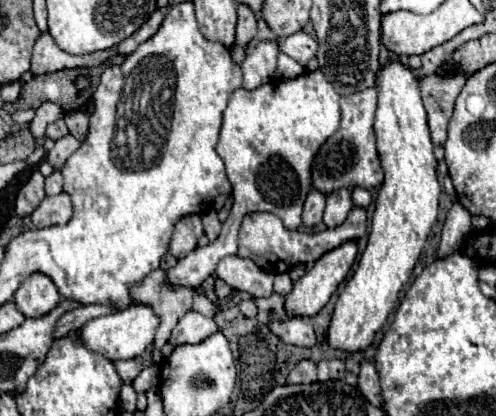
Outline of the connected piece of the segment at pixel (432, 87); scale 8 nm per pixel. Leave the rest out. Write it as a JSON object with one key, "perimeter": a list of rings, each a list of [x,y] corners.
{"perimeter":[[[462,72],[448,74],[448,76],[432,74],[432,76],[422,78],[422,82],[420,82],[424,106],[428,112],[428,126],[430,126],[434,144],[446,142],[448,120],[452,116],[456,96],[460,94],[464,82],[466,82],[466,76]]]}

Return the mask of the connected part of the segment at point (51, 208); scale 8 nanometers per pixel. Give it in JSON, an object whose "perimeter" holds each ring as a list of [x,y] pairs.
{"perimeter":[[[66,192],[56,196],[46,196],[42,204],[32,214],[32,224],[36,228],[48,228],[56,224],[66,224],[72,218],[72,200]]]}

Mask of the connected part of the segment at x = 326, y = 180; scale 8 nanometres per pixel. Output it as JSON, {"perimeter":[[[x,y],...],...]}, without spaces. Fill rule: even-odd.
{"perimeter":[[[366,88],[352,96],[340,98],[340,128],[318,150],[312,162],[312,188],[324,194],[332,194],[340,188],[376,188],[382,184],[382,168],[376,152],[374,136],[374,112],[376,112],[376,88]]]}

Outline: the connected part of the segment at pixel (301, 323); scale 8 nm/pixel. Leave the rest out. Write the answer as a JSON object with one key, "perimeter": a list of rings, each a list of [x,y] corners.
{"perimeter":[[[286,318],[282,322],[270,322],[270,330],[280,336],[284,342],[294,344],[294,346],[314,346],[316,344],[316,334],[314,328],[308,320],[304,318]]]}

